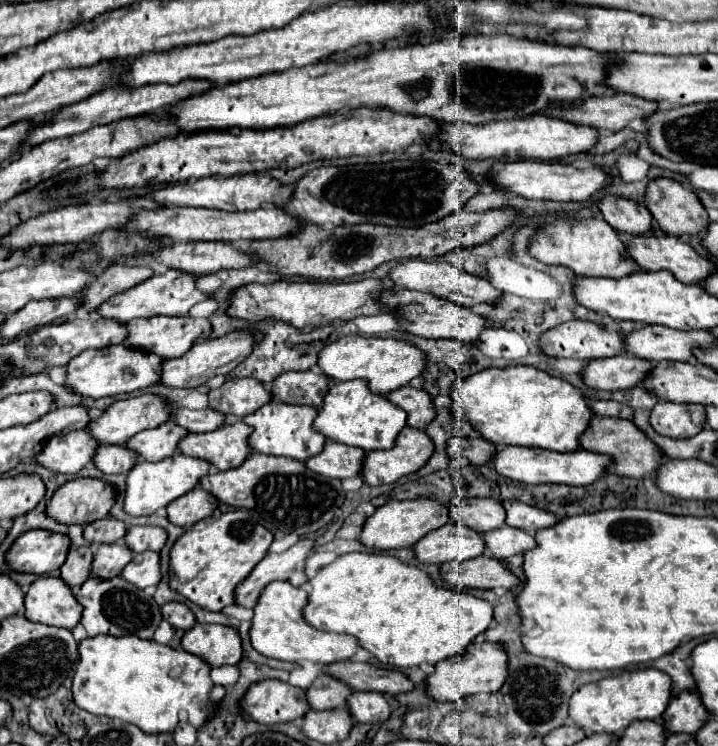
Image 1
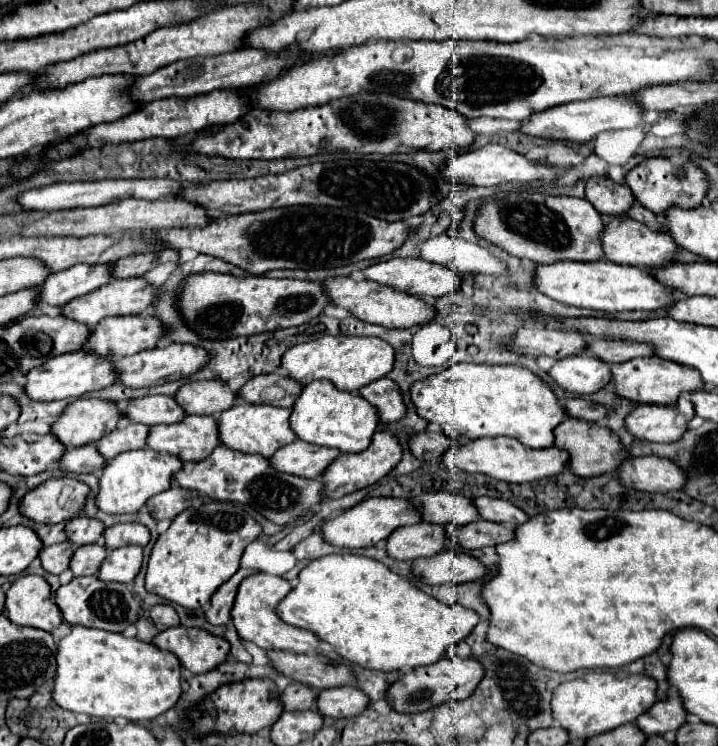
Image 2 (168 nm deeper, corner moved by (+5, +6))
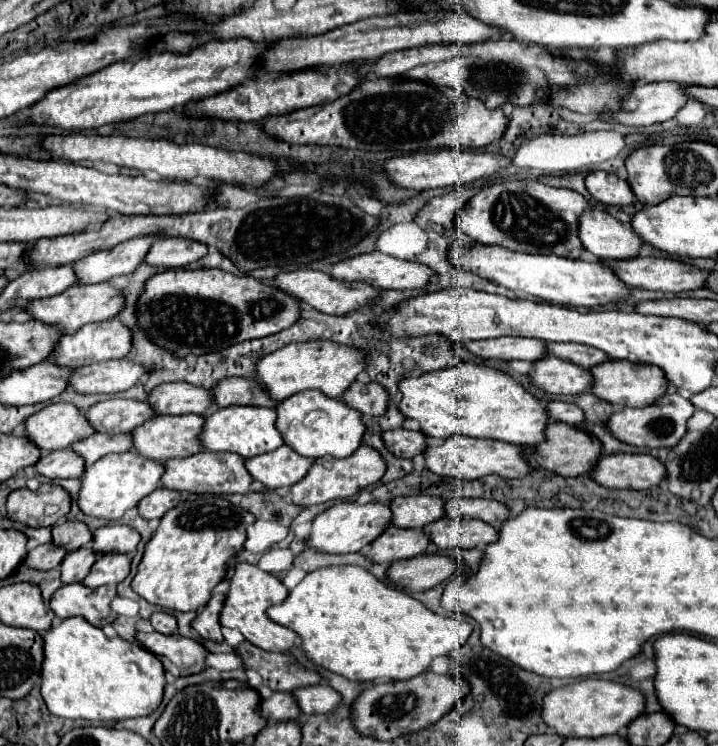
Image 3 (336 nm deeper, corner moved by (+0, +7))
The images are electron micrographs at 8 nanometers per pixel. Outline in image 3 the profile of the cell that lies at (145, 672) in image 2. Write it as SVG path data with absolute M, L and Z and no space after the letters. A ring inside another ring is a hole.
M83 617L63 619L43 635L41 697L51 715L63 719L121 721L143 717L161 705L165 669L157 657L121 637L107 637Z

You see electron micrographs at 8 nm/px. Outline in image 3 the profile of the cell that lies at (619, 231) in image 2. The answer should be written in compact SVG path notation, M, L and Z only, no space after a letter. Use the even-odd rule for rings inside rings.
M591 209L579 217L579 239L597 259L629 259L641 249L641 239L601 209Z

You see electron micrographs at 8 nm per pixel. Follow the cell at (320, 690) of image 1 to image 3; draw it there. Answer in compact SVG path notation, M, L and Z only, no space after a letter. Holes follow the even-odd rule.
M273 693L269 699L261 701L261 717L267 721L291 721L299 713L291 693Z

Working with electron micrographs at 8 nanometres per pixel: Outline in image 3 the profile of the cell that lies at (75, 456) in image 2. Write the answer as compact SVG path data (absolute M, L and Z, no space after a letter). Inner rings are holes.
M69 449L53 451L53 453L41 451L41 457L33 465L33 469L39 475L45 475L49 479L55 479L55 477L81 477L81 473L85 471L81 461L77 461L77 457L73 457L73 453L69 453Z

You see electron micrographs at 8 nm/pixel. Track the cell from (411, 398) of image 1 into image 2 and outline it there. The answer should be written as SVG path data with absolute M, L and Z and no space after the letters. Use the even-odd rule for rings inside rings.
M380 378L380 380L364 386L360 390L360 394L378 408L380 420L386 424L402 420L408 412L400 386L396 386L396 382L392 382L390 378Z

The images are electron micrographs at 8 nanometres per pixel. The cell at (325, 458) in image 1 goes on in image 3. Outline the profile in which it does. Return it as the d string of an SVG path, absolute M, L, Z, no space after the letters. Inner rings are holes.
M283 445L271 453L245 459L245 467L249 475L255 481L263 483L263 487L267 489L289 487L301 481L301 477L305 477L305 473L309 471L309 465L313 465L313 461L305 461L305 457L297 457L297 453L289 453L289 449L285 449Z

